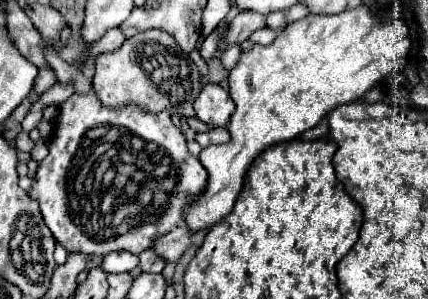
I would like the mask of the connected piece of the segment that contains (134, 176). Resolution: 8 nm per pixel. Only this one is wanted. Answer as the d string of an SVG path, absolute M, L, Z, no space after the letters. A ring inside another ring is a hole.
M74 93L70 99L66 99L64 103L60 103L60 115L56 119L56 129L54 129L54 135L52 135L52 141L50 141L50 153L46 159L42 159L38 163L38 171L36 171L36 185L32 187L30 195L40 203L40 211L42 211L42 217L46 221L46 225L50 227L54 239L64 245L64 249L70 253L70 251L80 251L80 253L86 253L88 257L92 255L108 255L112 251L120 251L120 249L126 249L130 253L142 253L144 249L152 247L152 243L162 237L164 233L172 231L174 227L182 225L184 223L184 207L188 207L192 201L196 201L200 197L200 193L204 193L206 185L208 185L208 173L204 169L204 165L190 155L188 147L186 147L186 137L182 135L182 131L172 123L170 115L168 113L158 113L158 115L152 115L152 113L144 113L142 109L130 105L130 107L120 107L120 109L110 109L106 105L100 103L100 99L96 97L96 93L88 93L88 95L78 95ZM128 183L134 183L138 185L138 195L140 191L148 191L148 203L126 203L124 195L126 193L126 185Z

